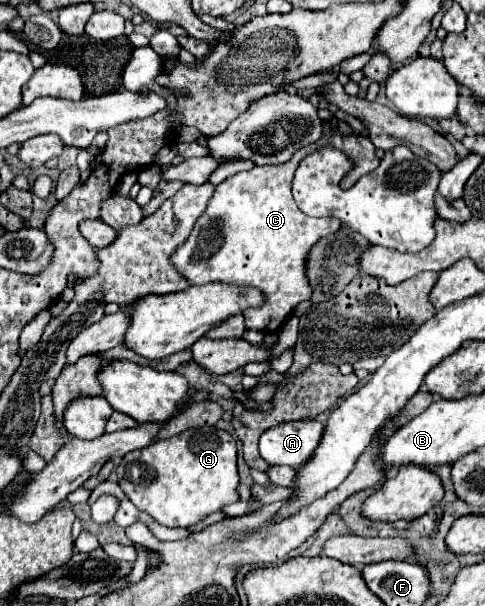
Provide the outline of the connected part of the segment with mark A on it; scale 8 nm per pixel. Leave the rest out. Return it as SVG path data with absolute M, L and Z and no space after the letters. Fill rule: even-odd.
M301 419L275 425L259 439L259 455L269 465L287 465L299 469L319 445L323 423L317 419Z

